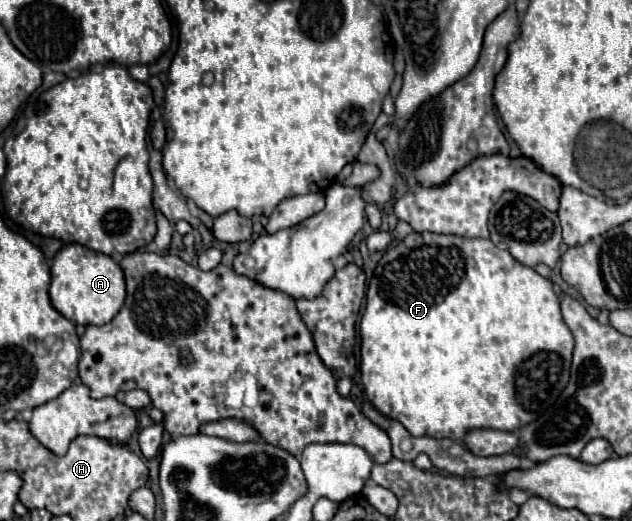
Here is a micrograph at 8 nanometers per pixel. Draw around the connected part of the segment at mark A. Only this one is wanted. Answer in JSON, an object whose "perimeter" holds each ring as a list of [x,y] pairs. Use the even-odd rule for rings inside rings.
{"perimeter":[[[65,245],[51,265],[49,297],[53,307],[71,323],[77,325],[105,325],[109,323],[125,301],[125,277],[121,267],[103,253],[81,245]]]}

